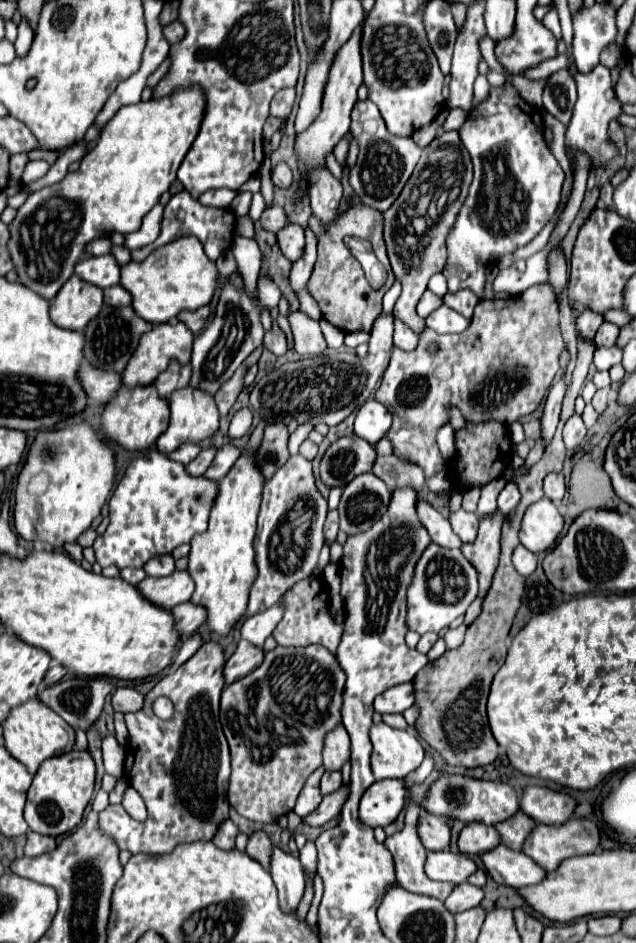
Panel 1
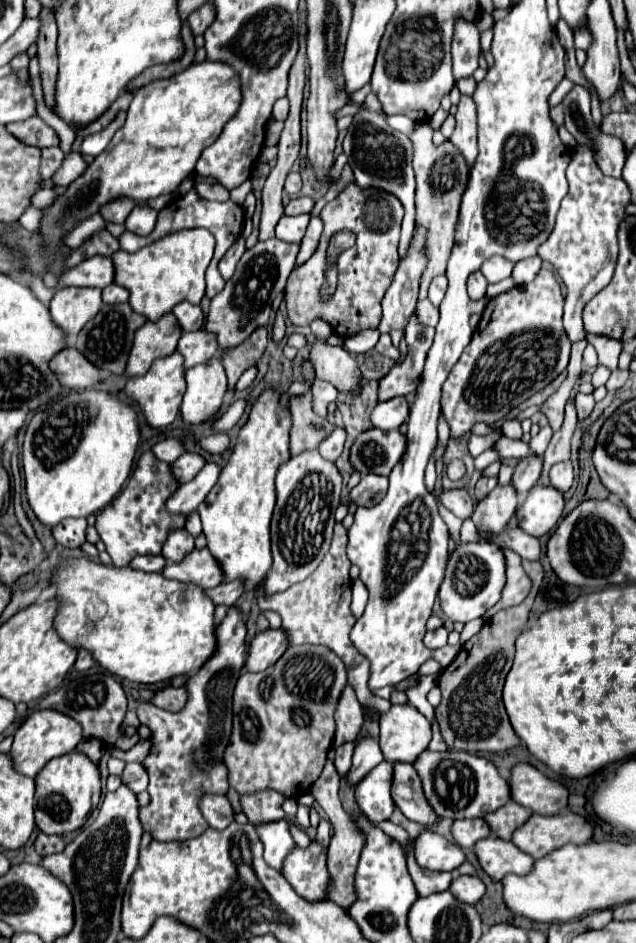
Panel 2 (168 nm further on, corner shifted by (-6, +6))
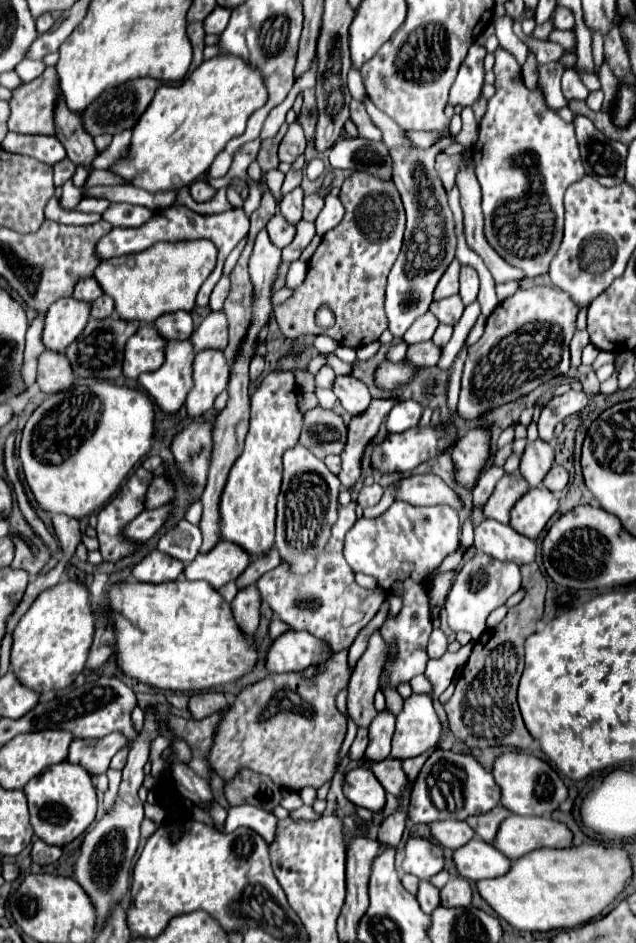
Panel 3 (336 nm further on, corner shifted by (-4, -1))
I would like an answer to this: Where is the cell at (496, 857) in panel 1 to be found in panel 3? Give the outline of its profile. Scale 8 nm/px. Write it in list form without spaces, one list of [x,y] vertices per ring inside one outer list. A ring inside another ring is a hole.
[[[474,838],[468,844],[456,848],[452,858],[458,874],[466,880],[496,878],[510,868],[510,860],[502,852],[492,848],[492,844],[480,838]]]

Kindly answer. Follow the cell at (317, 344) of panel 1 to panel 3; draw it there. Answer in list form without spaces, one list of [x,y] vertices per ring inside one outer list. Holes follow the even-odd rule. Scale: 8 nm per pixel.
[[[338,376],[334,382],[334,394],[352,416],[360,416],[372,402],[366,384],[356,380],[354,376]]]

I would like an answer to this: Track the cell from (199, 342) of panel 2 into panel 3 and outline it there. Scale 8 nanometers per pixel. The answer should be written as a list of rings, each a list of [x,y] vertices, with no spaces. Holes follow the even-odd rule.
[[[210,312],[198,330],[190,338],[194,342],[194,350],[200,352],[204,348],[224,350],[228,346],[228,320],[224,312]]]

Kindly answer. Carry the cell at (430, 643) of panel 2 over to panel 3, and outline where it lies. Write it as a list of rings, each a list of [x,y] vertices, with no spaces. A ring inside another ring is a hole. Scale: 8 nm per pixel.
[[[434,628],[432,634],[430,634],[430,642],[428,642],[428,656],[430,658],[440,658],[444,652],[446,652],[446,636],[440,628]]]

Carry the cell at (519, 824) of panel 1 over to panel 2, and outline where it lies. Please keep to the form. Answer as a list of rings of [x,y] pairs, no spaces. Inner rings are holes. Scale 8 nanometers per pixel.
[[[508,801],[502,809],[498,809],[494,813],[488,813],[484,819],[486,819],[486,823],[490,825],[490,829],[492,829],[492,833],[496,837],[510,841],[512,833],[520,825],[524,825],[530,815],[532,815],[530,809],[526,809],[526,807],[522,807],[522,805],[514,803],[514,801]]]

